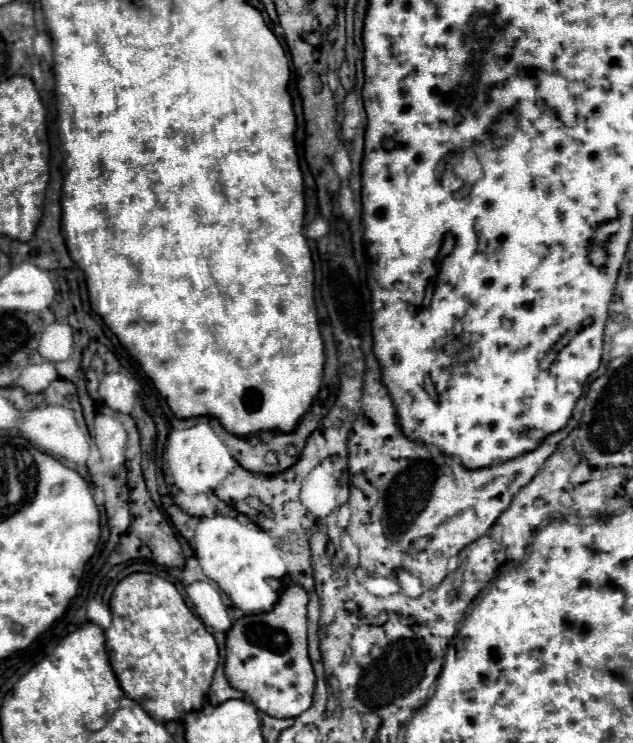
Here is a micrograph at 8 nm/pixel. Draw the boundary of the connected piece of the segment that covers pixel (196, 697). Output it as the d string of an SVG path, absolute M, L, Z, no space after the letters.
M132 573L124 577L110 599L110 609L114 615L112 627L106 629L106 647L110 665L118 677L118 683L126 697L142 705L156 721L174 721L182 713L198 711L204 705L206 693L212 683L212 675L218 665L218 645L212 633L206 631L204 623L186 607L178 589L152 573Z

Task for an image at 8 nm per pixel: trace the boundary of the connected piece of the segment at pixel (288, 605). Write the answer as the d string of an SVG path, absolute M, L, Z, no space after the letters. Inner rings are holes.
M300 585L286 587L272 611L238 619L226 635L226 679L272 717L298 717L312 705L316 677L308 657L306 605L308 593Z

